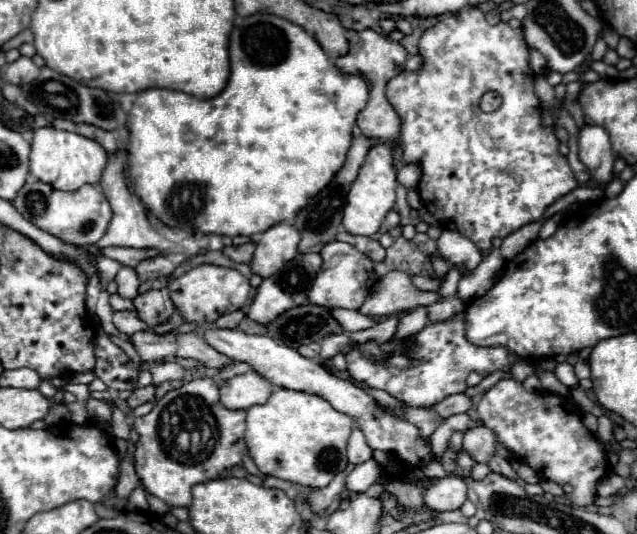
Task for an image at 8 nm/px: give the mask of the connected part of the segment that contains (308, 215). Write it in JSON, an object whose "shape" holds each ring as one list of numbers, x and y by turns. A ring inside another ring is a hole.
{"shape":[[355,137,353,139,353,147,347,155,347,163,345,167,335,175,335,179,317,195,309,201,309,205,305,209,299,211,297,219,295,219,295,225,297,229,301,229,301,249,299,253,317,253,321,251,327,243,331,243,337,235,337,229,341,225,341,219,343,219,343,207,345,207,345,197,349,193,349,187,351,183,355,181,357,173,359,173,359,167,363,165,365,161,365,155,369,151,369,147,373,145,375,141,373,139,367,139,367,137]]}

